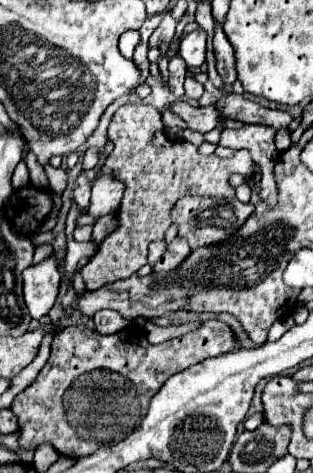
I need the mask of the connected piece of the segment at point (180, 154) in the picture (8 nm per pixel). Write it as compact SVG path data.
M146 104L120 106L108 126L108 140L114 142L114 152L106 158L98 178L102 172L116 174L114 178L124 182L126 190L118 208L118 228L104 238L96 254L80 270L88 290L97 290L106 284L106 262L110 262L110 280L120 280L120 268L140 268L138 262L146 262L148 244L164 240L164 234L170 228L170 208L176 204L176 200L184 196L234 198L236 192L228 184L228 174L252 172L252 158L248 150L238 150L232 158L220 158L216 154L202 156L198 146L188 140L172 142L164 134L158 110Z

